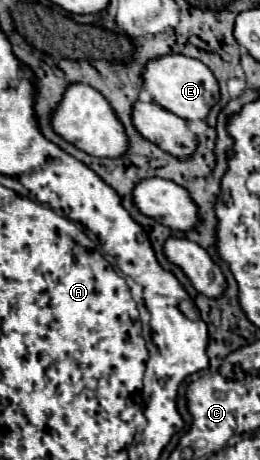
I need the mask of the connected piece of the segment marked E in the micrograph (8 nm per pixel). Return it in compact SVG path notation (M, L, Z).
M165 54L147 62L143 68L143 90L155 104L185 120L205 120L209 108L219 100L219 86L211 70L203 62L183 54Z

